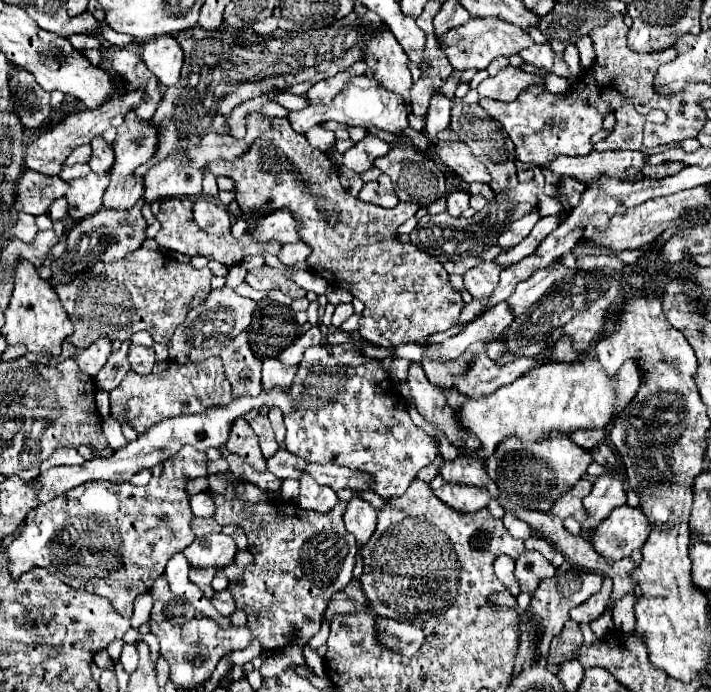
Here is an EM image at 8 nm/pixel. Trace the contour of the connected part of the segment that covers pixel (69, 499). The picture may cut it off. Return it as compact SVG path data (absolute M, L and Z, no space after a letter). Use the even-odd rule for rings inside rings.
M186 445L176 455L164 461L164 473L150 479L146 487L136 487L132 483L88 481L70 489L66 495L50 499L50 503L38 505L34 511L30 511L30 515L26 515L26 525L22 533L6 549L10 577L18 579L22 573L34 567L44 567L46 571L50 571L50 575L62 579L62 583L70 585L72 589L90 591L106 597L122 617L130 619L134 599L142 593L148 593L156 577L164 573L168 559L176 551L182 551L194 539L194 533L190 529L190 497L184 485L188 479L208 477L206 461L206 453Z

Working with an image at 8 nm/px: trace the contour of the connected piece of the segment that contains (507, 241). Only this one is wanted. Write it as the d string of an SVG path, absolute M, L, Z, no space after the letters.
M532 211L530 215L526 215L526 217L522 217L522 219L514 221L514 223L510 225L510 228L508 228L508 231L500 234L500 237L496 239L498 247L502 247L502 249L510 249L510 247L518 245L518 243L532 231L532 227L536 225L538 219L540 219L538 211Z

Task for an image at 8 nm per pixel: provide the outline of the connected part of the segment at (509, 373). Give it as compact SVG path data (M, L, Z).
M542 353L538 357L520 357L514 363L496 367L492 359L488 359L486 355L478 355L478 359L470 363L470 371L462 375L464 379L454 379L454 389L470 399L480 399L482 395L492 395L502 385L514 383L520 375L538 365L544 365L546 361L550 359Z

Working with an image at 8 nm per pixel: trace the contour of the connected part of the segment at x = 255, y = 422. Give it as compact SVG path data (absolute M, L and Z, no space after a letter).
M258 415L252 420L252 429L258 437L261 451L265 458L269 458L279 449L275 434L267 416Z

